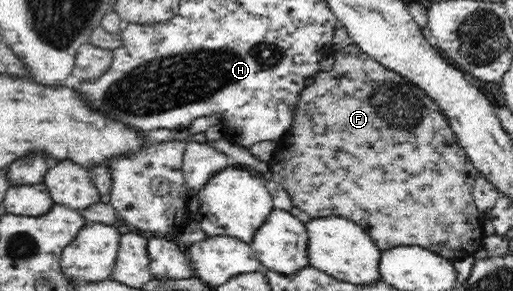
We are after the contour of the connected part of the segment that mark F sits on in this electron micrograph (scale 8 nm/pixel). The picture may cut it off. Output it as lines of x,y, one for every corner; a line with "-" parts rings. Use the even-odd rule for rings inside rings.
357,44
347,46
337,52
333,51
335,64
331,71
320,71
308,81
305,89
299,95
299,105
296,109
291,129
285,136
277,141
278,147
272,158
268,161
268,169
272,172
272,179
283,186
284,191
290,195
295,208
299,208
311,218
327,216
346,217
361,225
367,233
374,238
374,242
381,251
397,246
420,245
425,249
438,253
441,257
451,260
460,260
475,254
484,247
483,231
484,216
472,199
475,180
480,176
467,154
462,149
456,134
447,122
446,115
435,101
427,96
417,85
405,77
386,69
373,57
367,56

